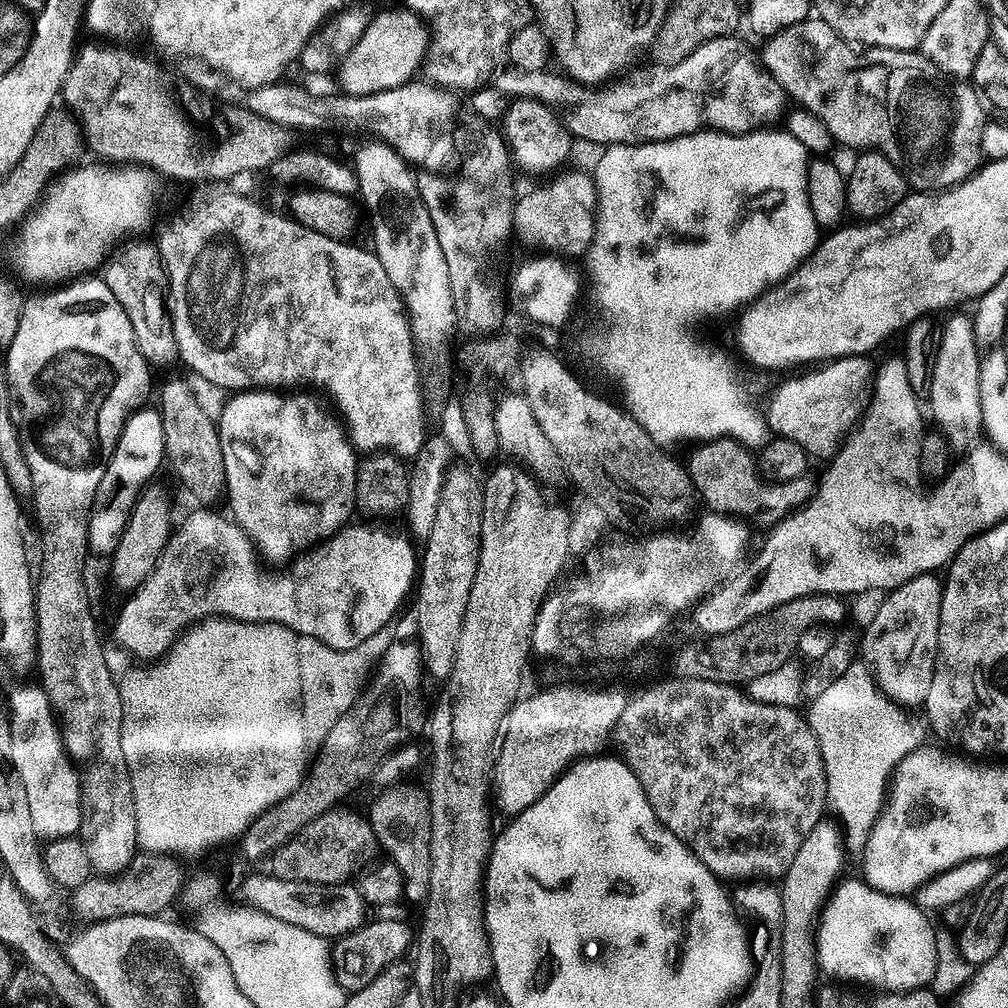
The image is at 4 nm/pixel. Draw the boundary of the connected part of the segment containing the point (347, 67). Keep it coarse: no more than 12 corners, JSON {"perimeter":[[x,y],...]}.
{"perimeter":[[410,8],[373,15],[342,65],[343,91],[409,83],[430,52]]}

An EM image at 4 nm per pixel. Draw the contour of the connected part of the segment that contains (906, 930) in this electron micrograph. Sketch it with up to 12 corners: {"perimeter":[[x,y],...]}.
{"perimeter":[[863,879],[820,911],[821,973],[884,992],[932,983],[929,913]]}

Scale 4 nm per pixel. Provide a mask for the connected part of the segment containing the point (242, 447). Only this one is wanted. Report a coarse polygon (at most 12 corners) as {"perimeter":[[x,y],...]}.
{"perimeter":[[304,392],[218,415],[231,519],[268,562],[353,519],[358,453]]}

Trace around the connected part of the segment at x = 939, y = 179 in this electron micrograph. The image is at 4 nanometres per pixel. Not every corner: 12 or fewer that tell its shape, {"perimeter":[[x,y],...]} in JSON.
{"perimeter":[[825,20],[763,41],[762,67],[837,145],[909,189],[981,167],[985,107],[919,50],[861,50]]}

